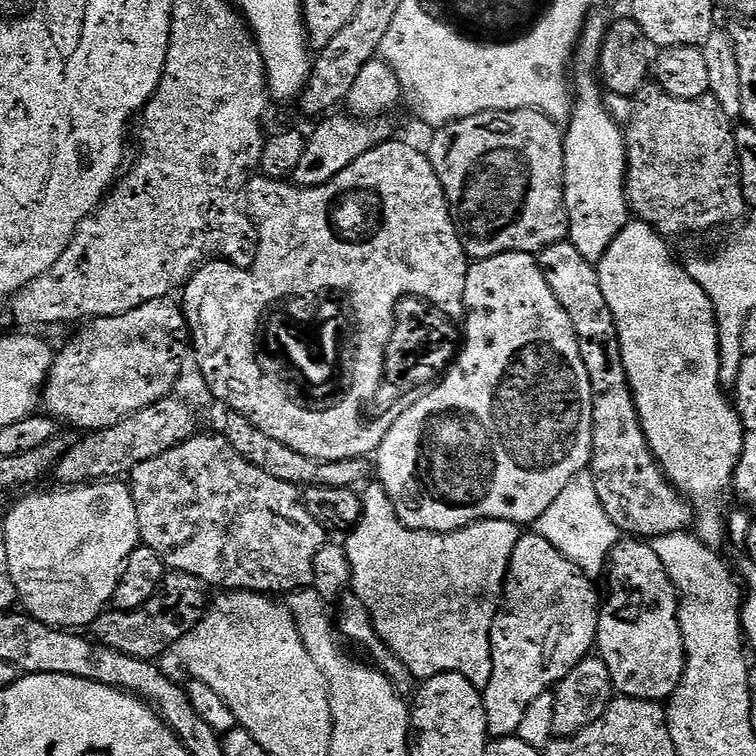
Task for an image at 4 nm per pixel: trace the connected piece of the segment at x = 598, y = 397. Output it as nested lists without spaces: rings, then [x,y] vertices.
[[[561,242],[544,248],[538,254],[540,269],[554,290],[554,298],[566,310],[574,326],[576,341],[586,362],[586,374],[590,374],[592,387],[592,463],[594,490],[598,490],[598,502],[610,514],[610,522],[621,533],[632,538],[655,538],[687,532],[693,527],[692,505],[676,491],[656,459],[652,457],[646,434],[636,413],[636,403],[628,385],[628,375],[622,362],[622,350],[618,342],[618,330],[610,306],[602,294],[598,282],[596,264],[582,258],[571,242]]]

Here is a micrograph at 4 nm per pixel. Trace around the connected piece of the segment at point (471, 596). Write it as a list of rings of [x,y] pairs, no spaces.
[[[379,482],[372,483],[369,483],[363,489],[360,496],[362,516],[356,526],[346,536],[349,537],[344,540],[347,558],[349,558],[351,566],[351,589],[365,603],[366,610],[370,610],[370,618],[373,620],[374,630],[381,636],[382,642],[408,667],[409,674],[413,678],[423,682],[434,678],[438,674],[453,672],[454,674],[462,674],[462,678],[466,678],[474,687],[482,690],[490,682],[490,674],[492,673],[492,623],[500,610],[500,605],[504,598],[504,586],[508,582],[508,567],[512,561],[514,546],[518,546],[522,535],[521,525],[509,520],[479,520],[465,528],[459,528],[457,532],[423,532],[422,530],[414,530],[413,528],[407,528],[398,518],[394,502],[390,498],[388,491],[384,489],[384,485]]]

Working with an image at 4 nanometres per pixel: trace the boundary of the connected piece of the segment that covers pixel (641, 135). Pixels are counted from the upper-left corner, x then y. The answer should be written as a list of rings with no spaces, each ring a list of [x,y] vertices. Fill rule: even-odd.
[[[659,86],[645,87],[638,103],[640,105],[632,121],[626,124],[626,195],[631,215],[665,238],[692,236],[695,232],[708,232],[711,228],[720,228],[735,220],[743,221],[746,205],[740,181],[740,164],[736,160],[736,128],[726,110],[722,110],[710,94],[701,100],[683,100],[666,94]]]

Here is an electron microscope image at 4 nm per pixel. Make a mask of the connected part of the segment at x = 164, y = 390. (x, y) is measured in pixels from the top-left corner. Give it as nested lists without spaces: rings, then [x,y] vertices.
[[[165,298],[146,302],[126,314],[97,316],[85,323],[79,329],[81,332],[52,357],[48,381],[42,393],[43,411],[57,422],[65,420],[76,428],[85,428],[83,431],[91,434],[118,426],[118,422],[130,418],[130,414],[138,414],[138,410],[146,410],[146,406],[171,397],[182,362],[190,354],[188,319],[184,317],[183,307],[174,301]]]

